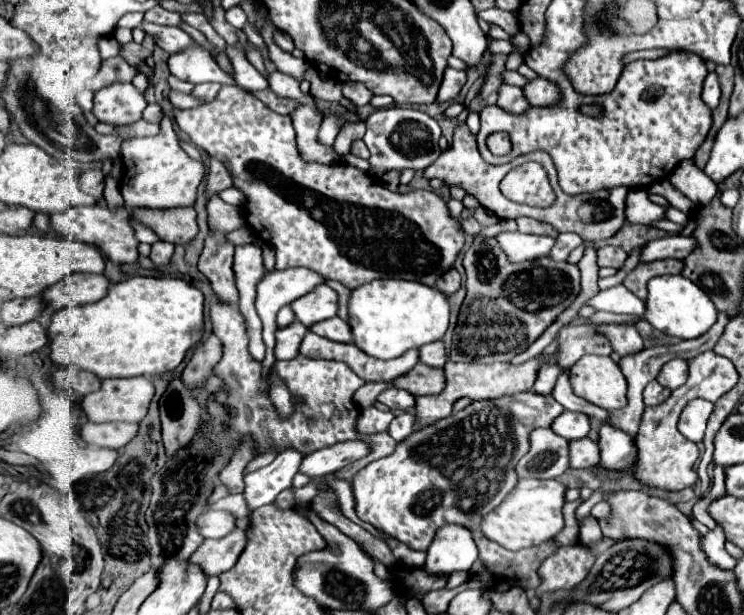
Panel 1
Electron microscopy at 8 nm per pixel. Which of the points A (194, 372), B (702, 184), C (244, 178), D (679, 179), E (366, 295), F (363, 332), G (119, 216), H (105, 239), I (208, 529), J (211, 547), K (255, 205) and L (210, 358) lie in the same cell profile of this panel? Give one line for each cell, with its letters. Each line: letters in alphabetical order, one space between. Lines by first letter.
A L
B D
C K
E F
G H
I
J

